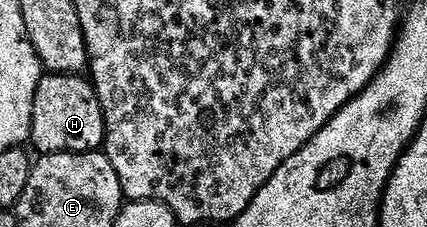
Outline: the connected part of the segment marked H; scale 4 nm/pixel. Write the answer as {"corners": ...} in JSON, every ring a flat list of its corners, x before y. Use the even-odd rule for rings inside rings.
{"corners":[[48,73,40,80,34,97,30,143,40,150,41,156,57,155,63,151,100,151,104,146,104,110,100,108,99,99,92,97,93,84,87,78,79,79,78,76,76,73]]}

